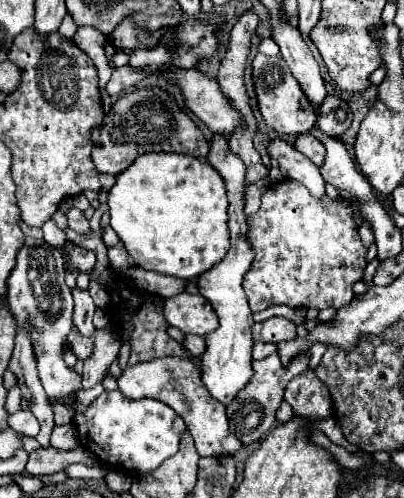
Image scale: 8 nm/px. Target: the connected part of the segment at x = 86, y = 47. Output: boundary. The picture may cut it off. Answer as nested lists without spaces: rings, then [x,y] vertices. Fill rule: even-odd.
[[[82,26],[78,28],[76,36],[74,36],[74,44],[90,56],[90,60],[94,62],[96,70],[98,70],[98,78],[100,78],[100,95],[103,100],[103,110],[107,114],[112,106],[111,96],[106,92],[106,82],[110,80],[112,74],[112,66],[108,66],[106,56],[104,56],[104,42],[106,38],[98,34],[98,30],[92,30],[90,26]]]

